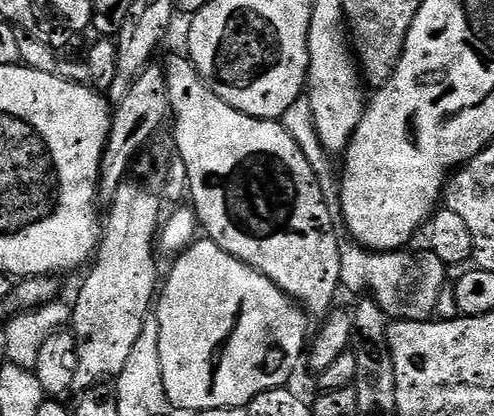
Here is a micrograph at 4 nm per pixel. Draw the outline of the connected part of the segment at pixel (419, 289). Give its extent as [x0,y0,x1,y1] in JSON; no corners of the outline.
[282,95,448,321]

